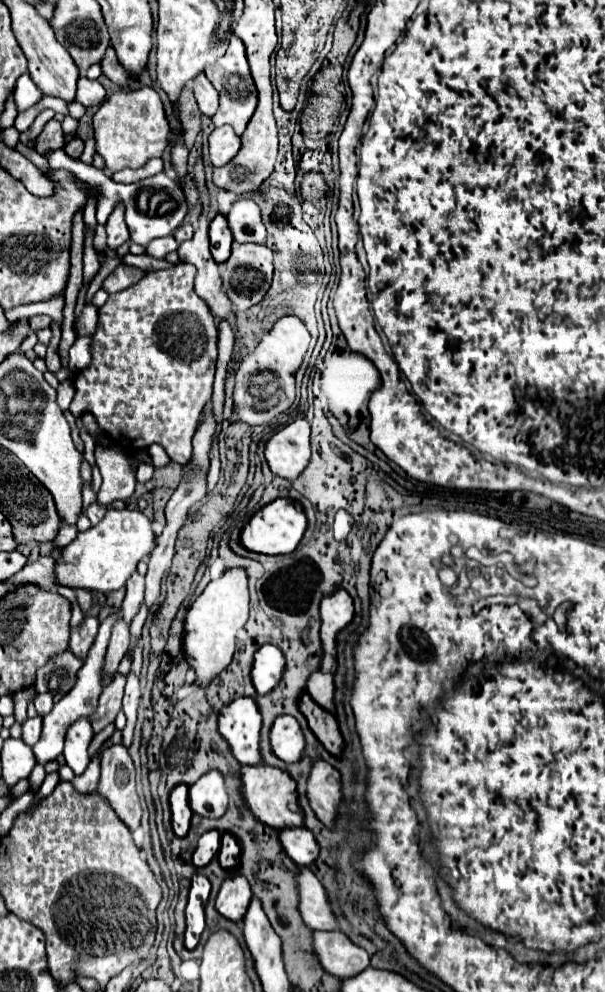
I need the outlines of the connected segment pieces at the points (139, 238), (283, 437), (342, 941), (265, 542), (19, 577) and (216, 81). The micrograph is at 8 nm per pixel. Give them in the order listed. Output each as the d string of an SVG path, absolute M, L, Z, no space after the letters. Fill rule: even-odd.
M61 148L55 150L55 152L49 152L47 162L55 170L63 168L63 170L73 172L81 182L91 184L91 188L99 188L99 200L97 200L96 207L98 224L106 224L109 214L115 210L115 206L123 204L125 206L125 224L131 232L131 240L137 242L137 244L147 246L155 238L173 234L173 230L183 222L183 218L187 214L187 200L183 196L181 186L175 180L171 180L165 172L155 174L147 180L133 182L133 184L117 184L109 176L105 176L101 170L97 170L95 166L87 166L81 160L69 158Z
M295 420L281 432L271 436L265 444L265 460L273 474L295 480L311 458L309 422Z
M313 932L313 954L331 976L357 976L369 966L369 954L355 946L343 932Z
M277 498L275 502L269 502L259 512L251 516L251 520L241 530L241 546L255 554L289 554L297 548L299 540L303 538L303 532L307 528L307 518L303 514L301 504L289 500L289 498Z
M39 556L32 564L26 565L23 570L6 580L7 584L18 586L23 582L35 582L40 587L58 593L70 601L72 616L70 621L71 630L78 626L84 619L77 598L72 589L57 584L55 580L54 560L49 556Z
M233 34L231 36L231 42L229 42L229 48L227 48L227 54L223 58L219 58L215 64L207 66L205 68L205 76L209 78L209 82L215 86L215 90L219 92L219 110L215 112L215 116L211 118L215 126L223 126L223 124L229 124L233 126L235 134L241 136L243 134L243 128L247 126L249 118L253 116L255 112L255 106L257 106L257 88L253 84L253 78L251 78L251 72L249 72L249 64L247 64L247 56L245 56L245 48L243 48L243 42Z

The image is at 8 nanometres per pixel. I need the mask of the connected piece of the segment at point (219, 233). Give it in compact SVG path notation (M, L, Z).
M217 214L211 224L209 224L209 240L211 240L211 254L213 254L213 260L217 264L221 264L223 260L227 260L229 252L231 252L231 242L233 242L233 236L231 236L231 230L227 226L227 220L225 216Z

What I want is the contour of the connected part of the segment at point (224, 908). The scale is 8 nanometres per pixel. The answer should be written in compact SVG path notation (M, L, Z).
M231 872L219 890L215 902L217 912L231 922L241 922L249 902L251 902L251 888L245 876L241 872Z

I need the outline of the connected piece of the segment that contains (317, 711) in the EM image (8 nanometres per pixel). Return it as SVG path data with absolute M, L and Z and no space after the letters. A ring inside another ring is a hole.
M303 692L303 696L299 696L299 710L307 718L307 724L309 724L311 732L317 736L317 740L333 756L339 756L343 750L343 738L341 738L335 716L331 712L327 712L325 708L321 708L319 704L315 704L307 692Z

